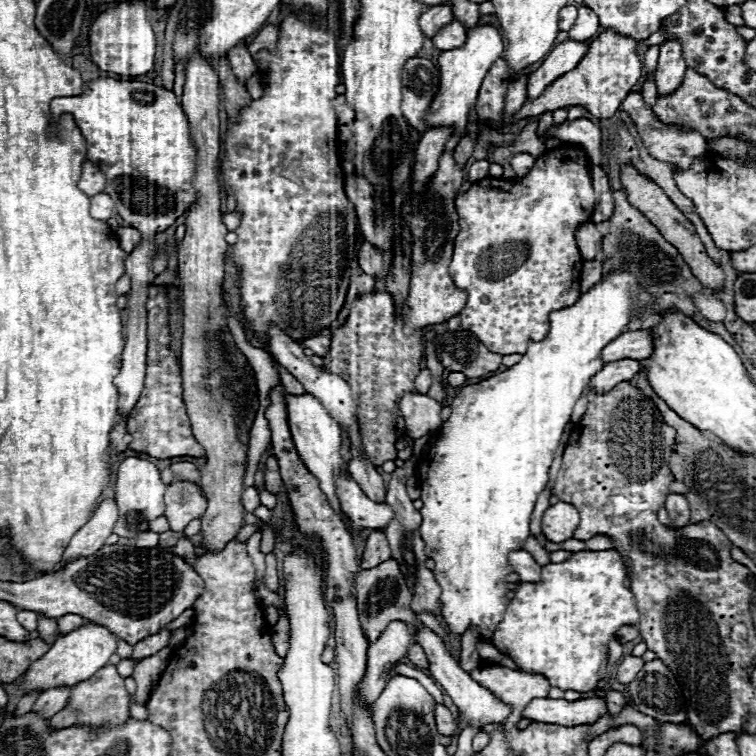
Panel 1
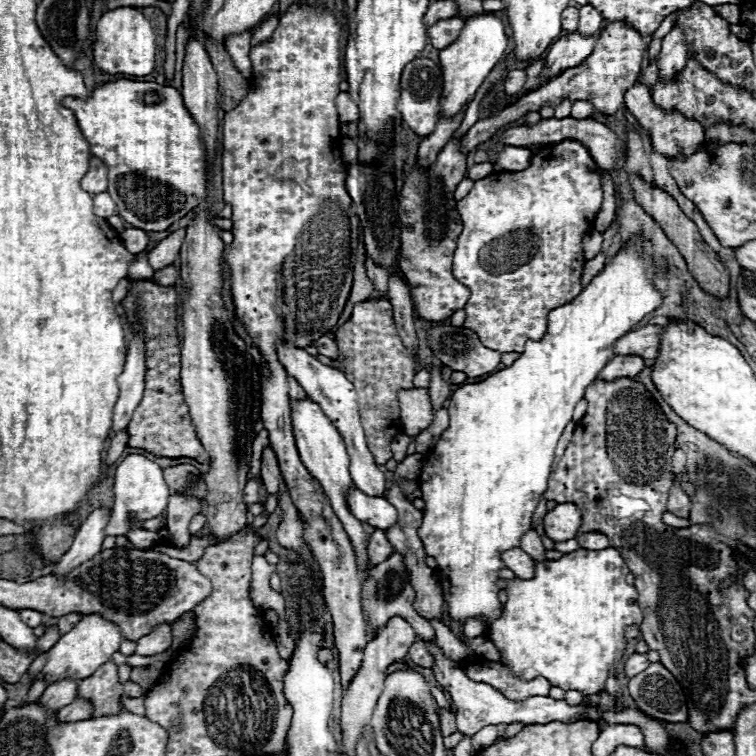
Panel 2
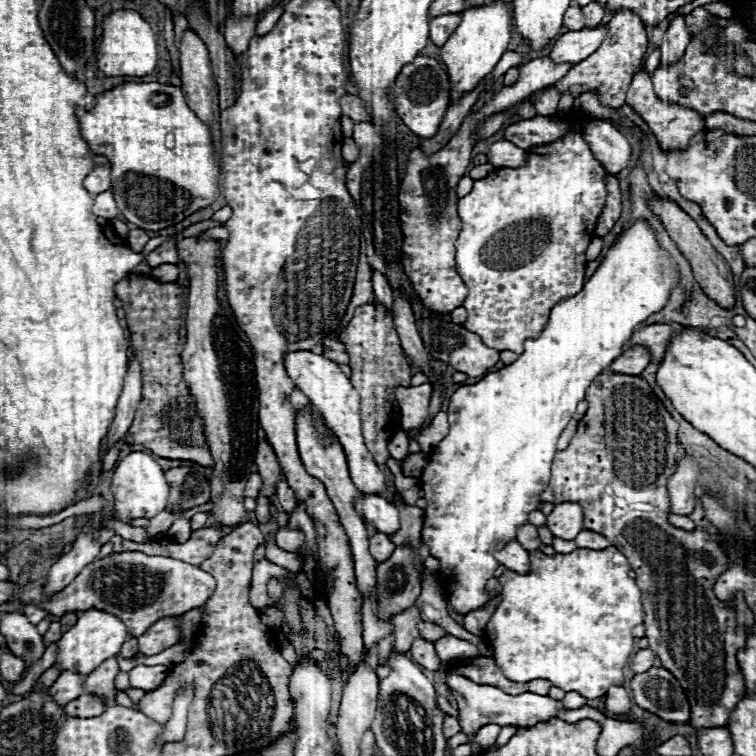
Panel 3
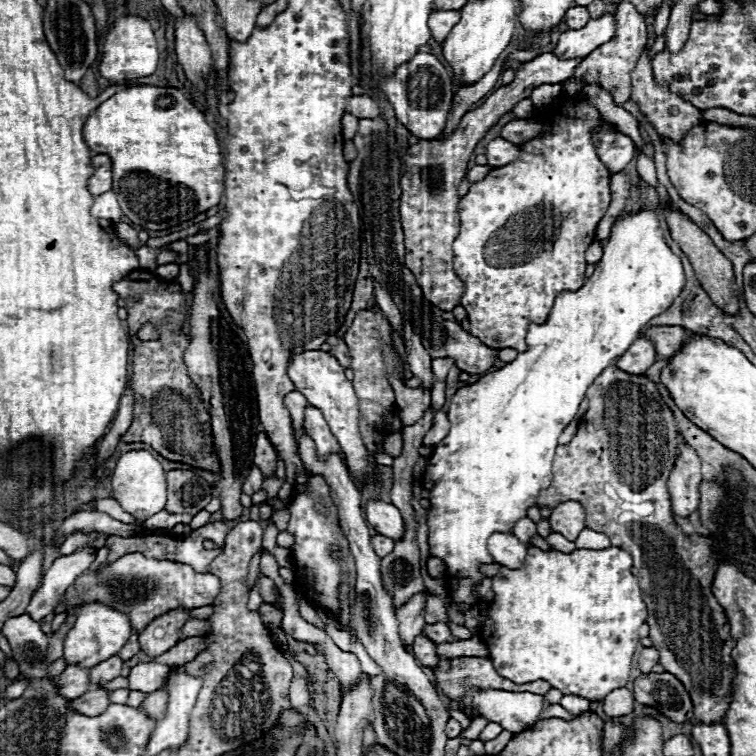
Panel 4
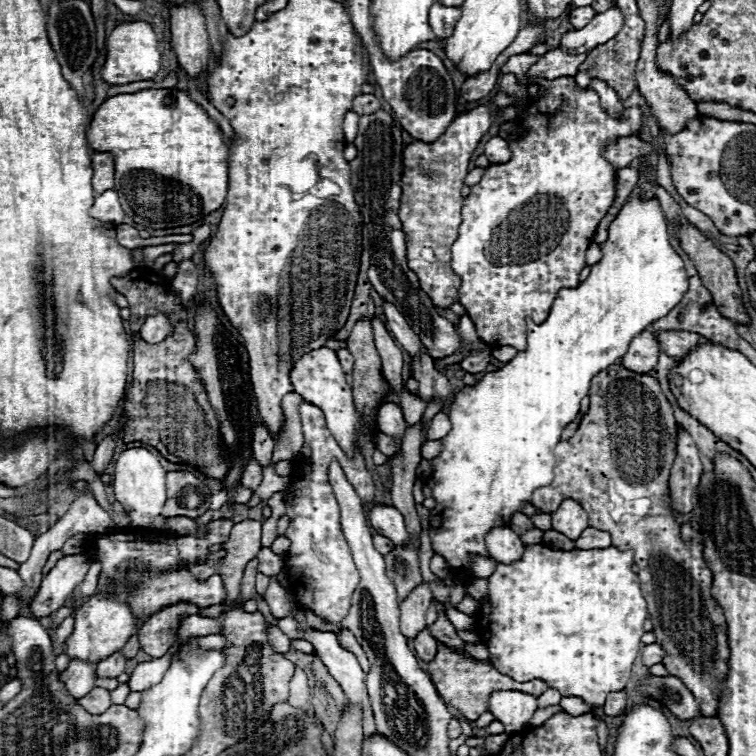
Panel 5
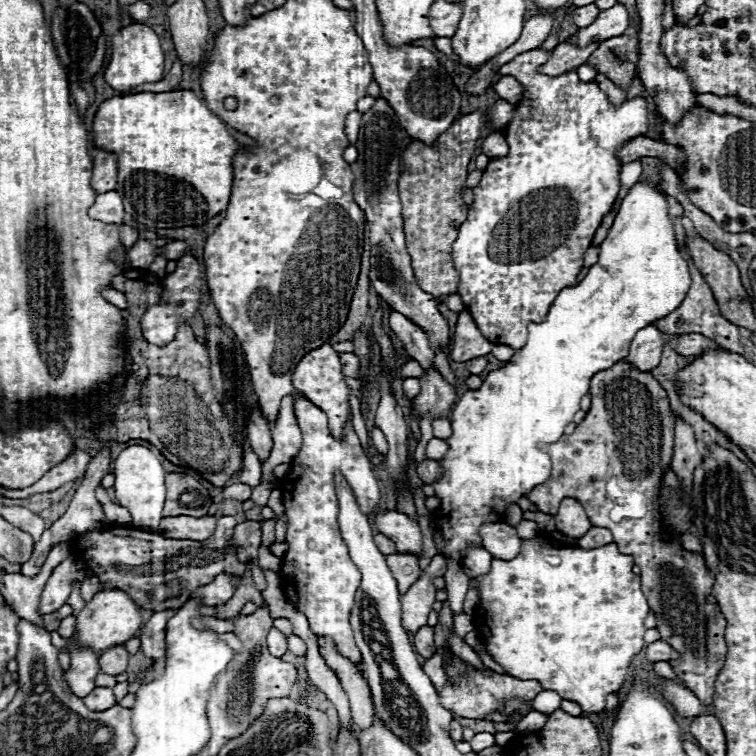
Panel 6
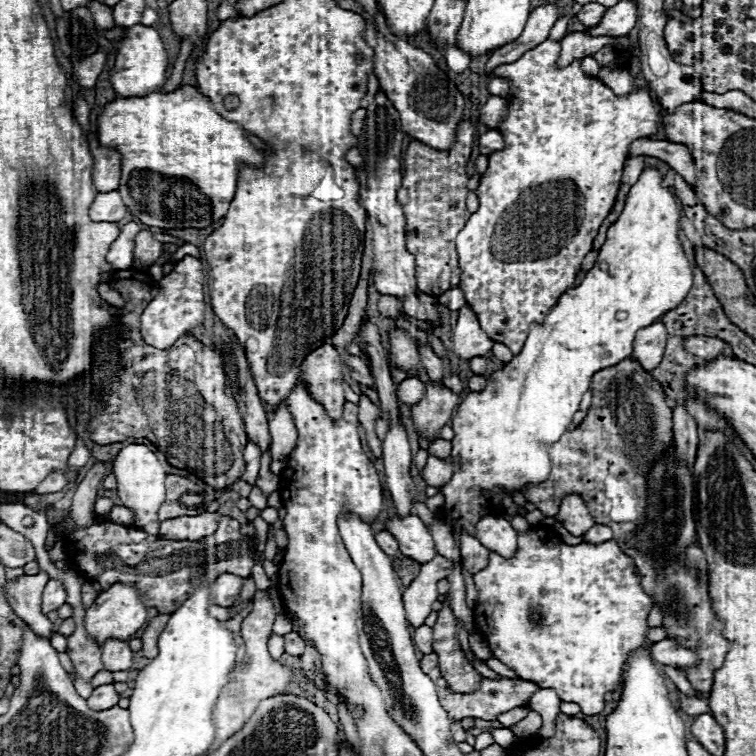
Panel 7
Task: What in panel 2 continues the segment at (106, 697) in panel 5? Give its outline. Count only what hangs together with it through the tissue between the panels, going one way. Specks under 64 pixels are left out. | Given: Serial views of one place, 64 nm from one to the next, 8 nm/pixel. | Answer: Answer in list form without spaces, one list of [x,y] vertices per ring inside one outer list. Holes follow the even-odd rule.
[[[76,698],[72,704],[58,710],[58,720],[60,722],[78,722],[78,720],[90,718],[92,714],[94,714],[92,702],[84,700],[84,698]]]

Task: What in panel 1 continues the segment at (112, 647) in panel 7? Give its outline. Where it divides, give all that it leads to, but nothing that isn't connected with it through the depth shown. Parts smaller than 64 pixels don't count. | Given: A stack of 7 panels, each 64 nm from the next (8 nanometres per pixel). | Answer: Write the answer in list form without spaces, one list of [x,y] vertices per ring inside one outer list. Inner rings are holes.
[[[106,664],[92,678],[88,678],[88,680],[84,680],[84,682],[80,682],[80,684],[76,684],[72,688],[68,706],[74,706],[80,712],[76,724],[90,724],[90,726],[122,724],[126,718],[130,718],[130,712],[128,712],[130,700],[132,698],[128,696],[126,688],[124,688],[124,680],[116,672],[116,666],[114,664]]]

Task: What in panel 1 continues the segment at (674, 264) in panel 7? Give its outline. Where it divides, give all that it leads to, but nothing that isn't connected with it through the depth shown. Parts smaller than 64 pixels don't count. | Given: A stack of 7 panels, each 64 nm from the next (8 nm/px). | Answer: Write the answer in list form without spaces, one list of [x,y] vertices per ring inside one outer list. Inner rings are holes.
[[[620,266],[618,270],[606,274],[600,282],[596,282],[588,292],[580,294],[580,298],[576,300],[576,304],[568,306],[568,308],[562,308],[562,310],[556,310],[550,314],[550,332],[544,340],[540,342],[528,342],[528,350],[526,354],[522,356],[522,360],[518,364],[514,364],[512,368],[508,368],[506,372],[500,372],[488,380],[482,380],[478,384],[470,384],[470,386],[464,386],[460,388],[460,392],[454,396],[452,400],[452,414],[448,418],[448,422],[444,424],[444,428],[438,432],[438,438],[436,442],[428,448],[424,460],[428,460],[428,474],[426,474],[426,480],[422,480],[422,502],[424,502],[424,508],[420,510],[422,512],[422,526],[420,526],[420,536],[426,544],[426,556],[432,558],[436,562],[436,568],[434,568],[434,576],[442,588],[442,596],[440,596],[440,602],[442,602],[442,616],[450,628],[450,632],[456,632],[456,634],[464,634],[468,626],[474,626],[478,630],[478,640],[486,640],[490,642],[490,634],[494,634],[494,626],[498,626],[498,622],[502,620],[502,614],[506,610],[506,598],[504,594],[508,592],[506,588],[506,574],[514,572],[508,564],[508,554],[514,552],[514,550],[522,550],[524,546],[524,540],[530,536],[530,516],[532,516],[532,510],[534,510],[534,504],[536,504],[536,498],[538,494],[546,488],[548,484],[548,470],[550,470],[550,464],[552,464],[552,458],[554,458],[554,452],[556,452],[556,446],[558,446],[558,440],[562,436],[562,430],[564,426],[570,422],[570,414],[572,414],[572,408],[576,404],[576,400],[582,396],[584,388],[588,386],[590,378],[602,370],[604,362],[602,362],[602,348],[612,342],[614,338],[618,338],[626,326],[630,324],[630,320],[642,316],[650,306],[654,304],[654,296],[650,292],[646,292],[640,282],[636,280],[636,276],[632,274],[630,268],[626,266]]]

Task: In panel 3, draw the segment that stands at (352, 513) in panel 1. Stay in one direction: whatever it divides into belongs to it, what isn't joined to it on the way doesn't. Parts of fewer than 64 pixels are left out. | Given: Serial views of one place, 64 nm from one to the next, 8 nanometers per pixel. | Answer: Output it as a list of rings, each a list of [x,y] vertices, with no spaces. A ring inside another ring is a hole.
[[[360,496],[356,502],[358,514],[364,516],[368,524],[372,524],[376,530],[382,530],[384,534],[394,534],[400,528],[398,508],[392,502],[386,502],[380,496]]]

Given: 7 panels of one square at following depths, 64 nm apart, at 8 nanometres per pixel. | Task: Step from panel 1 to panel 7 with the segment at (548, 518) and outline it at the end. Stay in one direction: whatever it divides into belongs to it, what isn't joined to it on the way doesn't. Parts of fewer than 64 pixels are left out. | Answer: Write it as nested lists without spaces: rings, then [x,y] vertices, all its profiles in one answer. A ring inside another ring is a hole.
[[[568,494],[562,500],[560,512],[556,514],[556,520],[560,520],[564,524],[564,528],[572,536],[582,536],[582,534],[586,534],[596,524],[594,518],[588,512],[586,502],[578,494]]]

